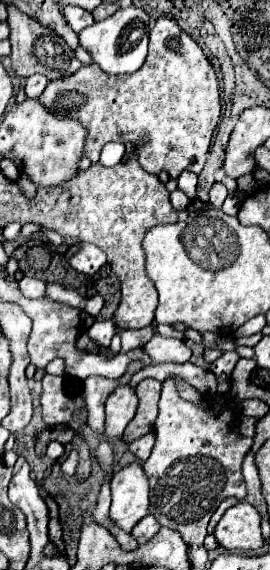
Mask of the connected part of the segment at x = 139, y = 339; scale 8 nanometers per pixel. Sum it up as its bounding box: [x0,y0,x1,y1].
[116,326,152,354]

